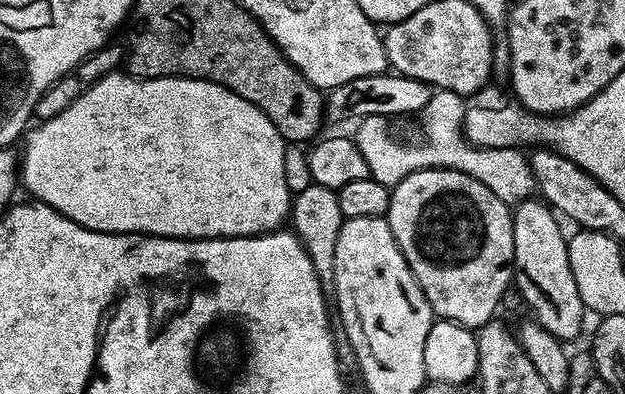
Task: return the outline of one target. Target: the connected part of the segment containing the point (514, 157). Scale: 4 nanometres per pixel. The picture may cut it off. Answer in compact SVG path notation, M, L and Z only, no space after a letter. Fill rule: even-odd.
M434 89L431 100L423 107L419 115L421 134L425 139L418 146L408 146L407 143L400 142L397 138L392 138L389 135L390 123L386 119L360 119L358 126L361 127L358 128L357 134L355 133L355 141L359 152L363 152L363 160L367 160L369 177L374 178L379 184L392 188L402 182L408 174L416 170L458 170L475 180L479 180L479 184L484 184L486 188L491 188L491 192L495 192L495 196L499 196L499 200L510 204L526 201L532 195L529 193L534 193L535 190L533 169L529 167L528 157L517 148L479 148L478 146L468 145L463 131L466 109L467 102L462 95L450 90Z

